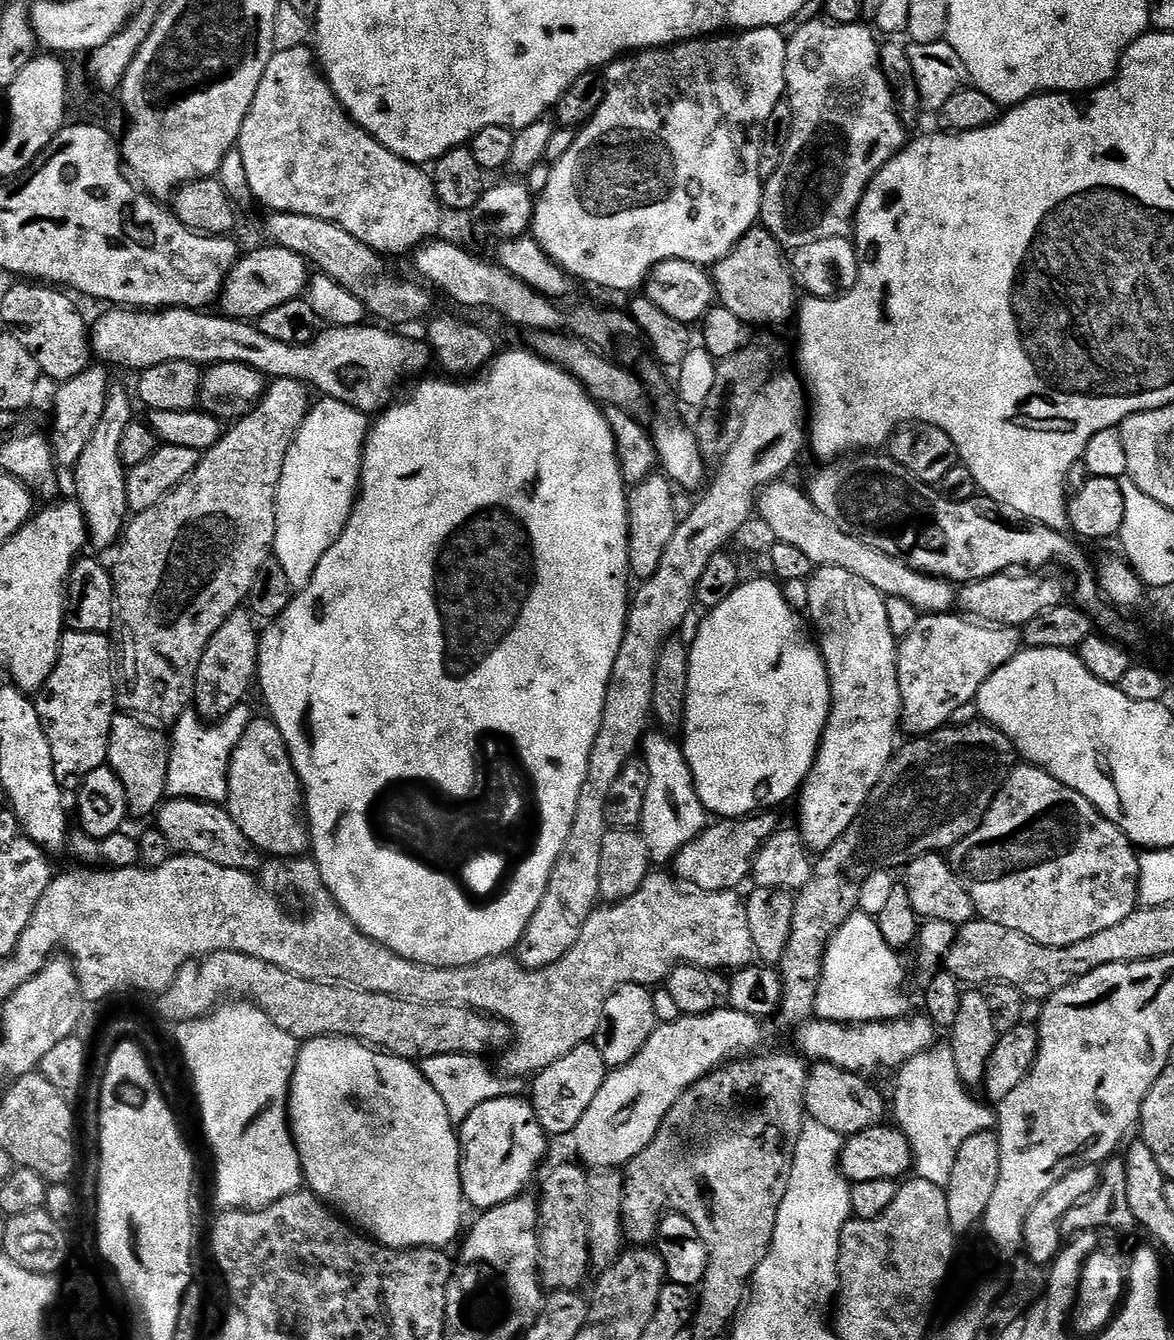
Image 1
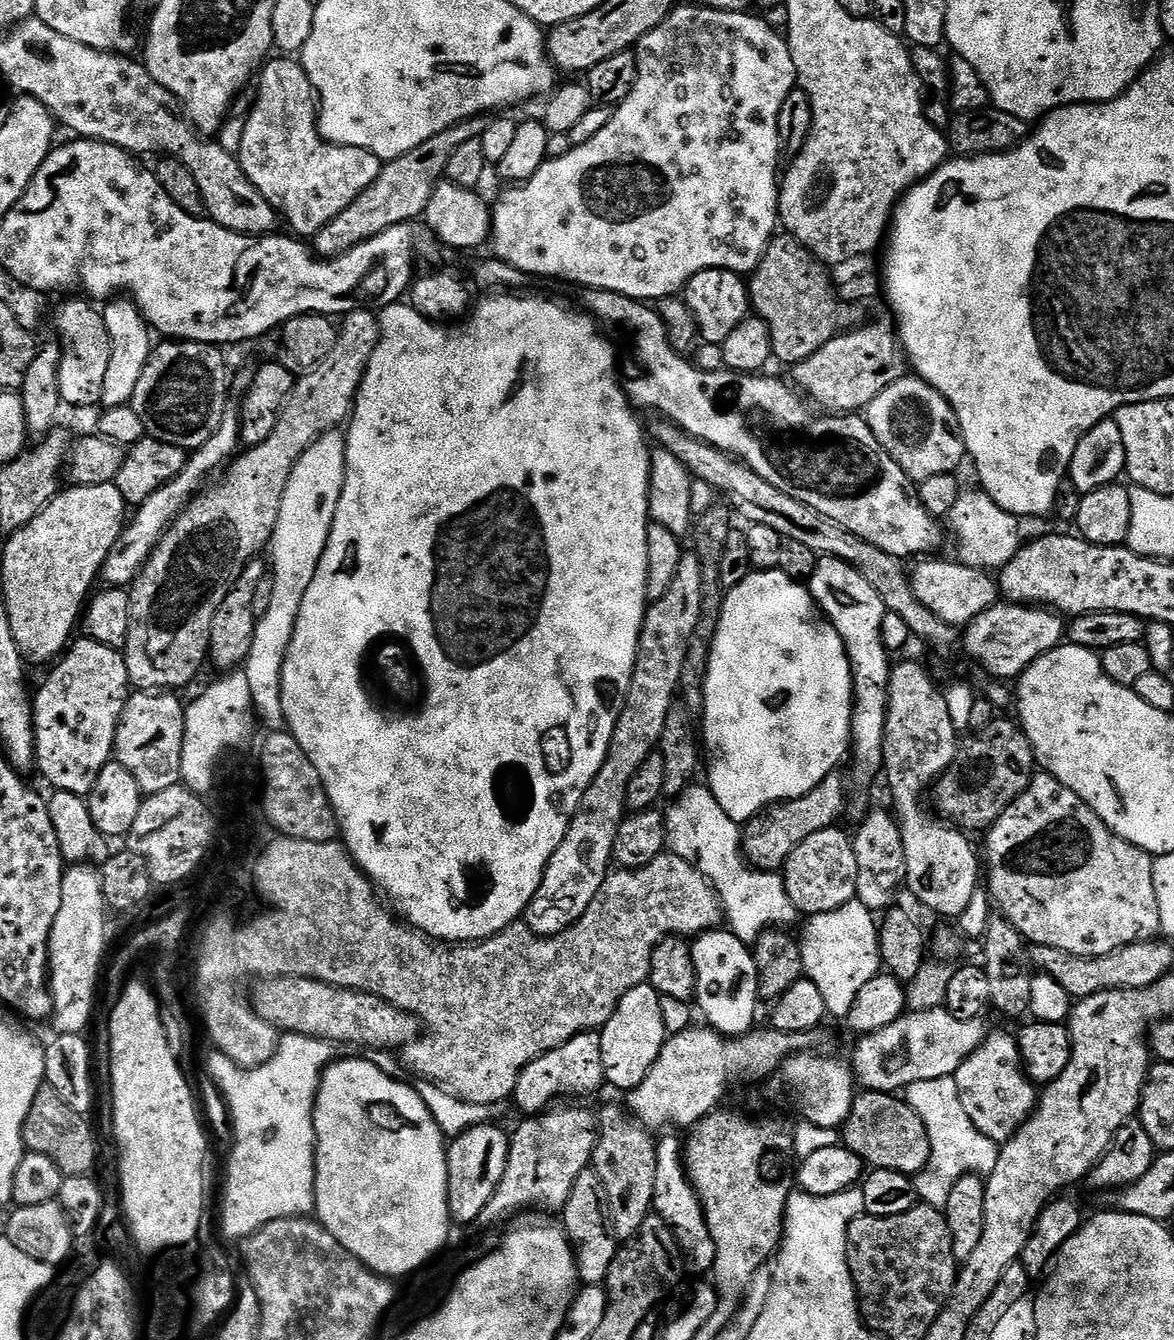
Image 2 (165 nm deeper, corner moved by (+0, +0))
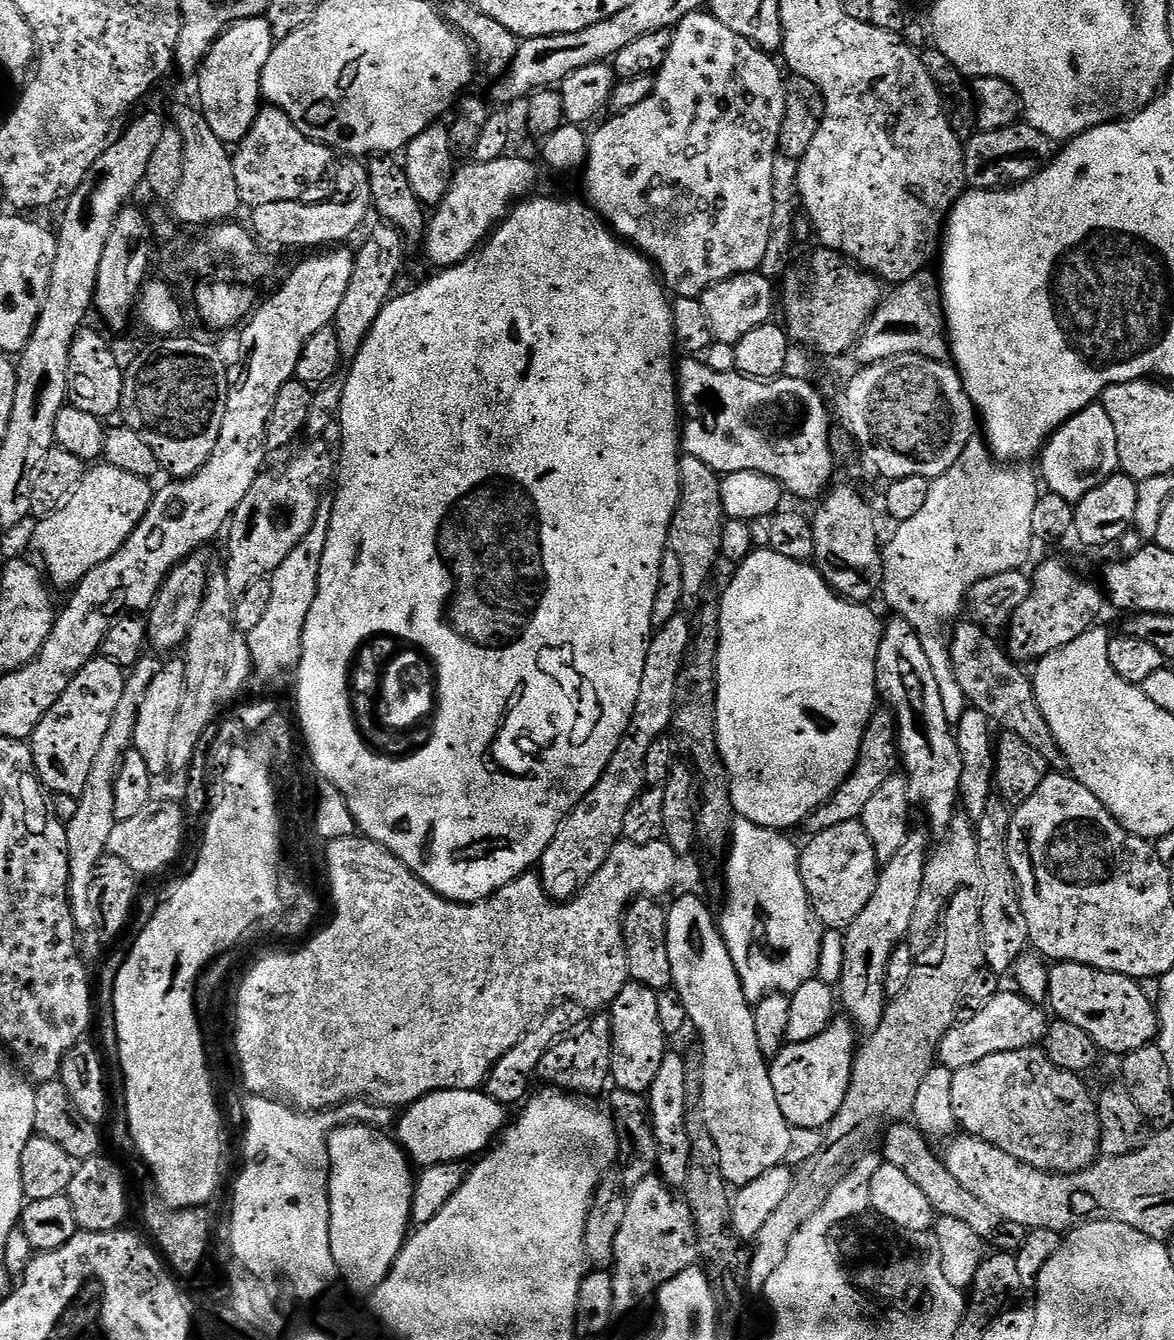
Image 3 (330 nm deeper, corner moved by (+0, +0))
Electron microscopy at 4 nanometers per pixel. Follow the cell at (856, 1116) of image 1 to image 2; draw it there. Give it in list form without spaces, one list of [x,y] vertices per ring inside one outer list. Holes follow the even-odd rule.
[[[864,1090],[855,1097],[842,1127],[842,1144],[858,1154],[869,1169],[894,1170],[909,1178],[923,1172],[930,1158],[930,1138],[922,1118],[914,1114],[907,1099],[890,1092]]]

